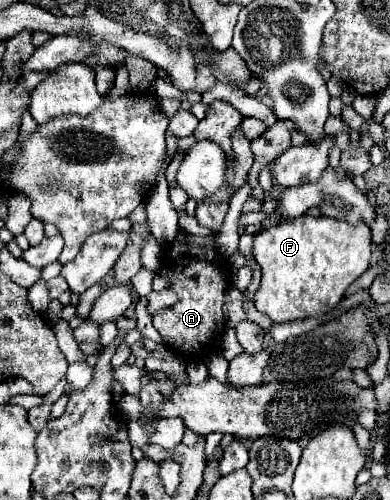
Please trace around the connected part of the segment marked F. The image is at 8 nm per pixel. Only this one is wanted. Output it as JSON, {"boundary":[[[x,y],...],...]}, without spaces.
{"boundary":[[[300,216],[290,222],[264,228],[254,236],[252,252],[262,268],[260,288],[254,298],[256,310],[272,322],[320,318],[334,310],[348,286],[370,266],[372,234],[366,224],[348,224],[334,218]]]}

